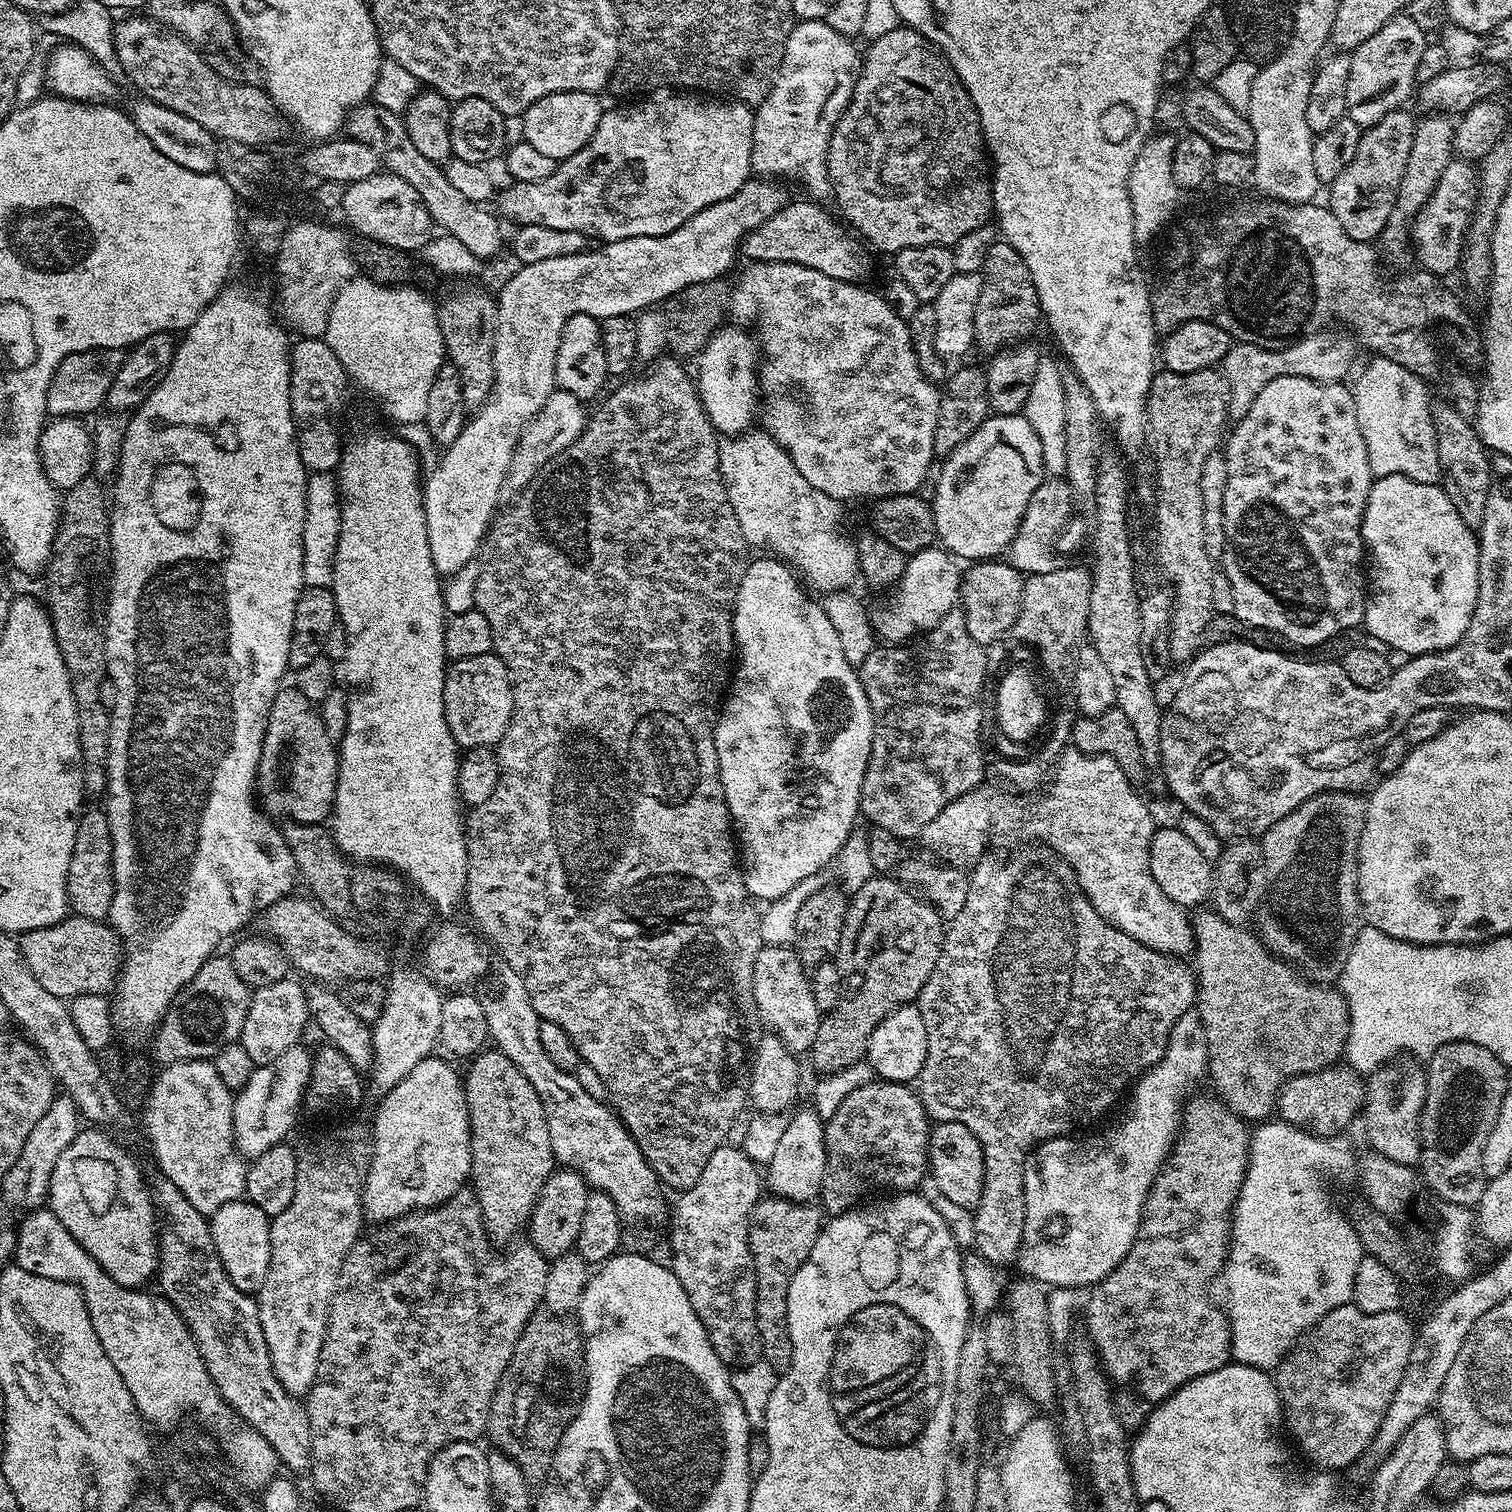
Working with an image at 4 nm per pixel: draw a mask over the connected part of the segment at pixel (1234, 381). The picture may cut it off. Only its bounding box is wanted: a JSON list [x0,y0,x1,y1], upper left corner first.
[1222,331,1358,421]

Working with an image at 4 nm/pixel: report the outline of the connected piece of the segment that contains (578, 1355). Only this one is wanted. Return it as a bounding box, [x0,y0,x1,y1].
[487,1310,584,1481]

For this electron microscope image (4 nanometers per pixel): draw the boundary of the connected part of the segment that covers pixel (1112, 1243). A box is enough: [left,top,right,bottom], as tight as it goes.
[1014,1008,1208,1288]

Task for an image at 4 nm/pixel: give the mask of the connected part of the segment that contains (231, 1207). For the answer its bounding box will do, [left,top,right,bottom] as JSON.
[210,1198,272,1294]

